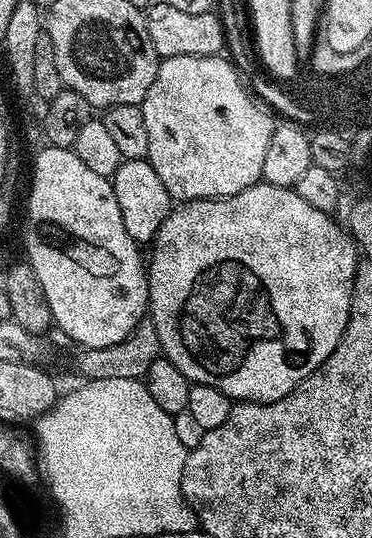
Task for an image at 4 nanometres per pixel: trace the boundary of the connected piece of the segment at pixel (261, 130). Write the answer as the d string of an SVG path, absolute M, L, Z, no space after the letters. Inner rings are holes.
M221 55L165 57L158 65L156 82L142 99L148 129L146 159L160 174L171 201L218 200L262 180L264 153L276 120L246 93L231 61L222 59Z

